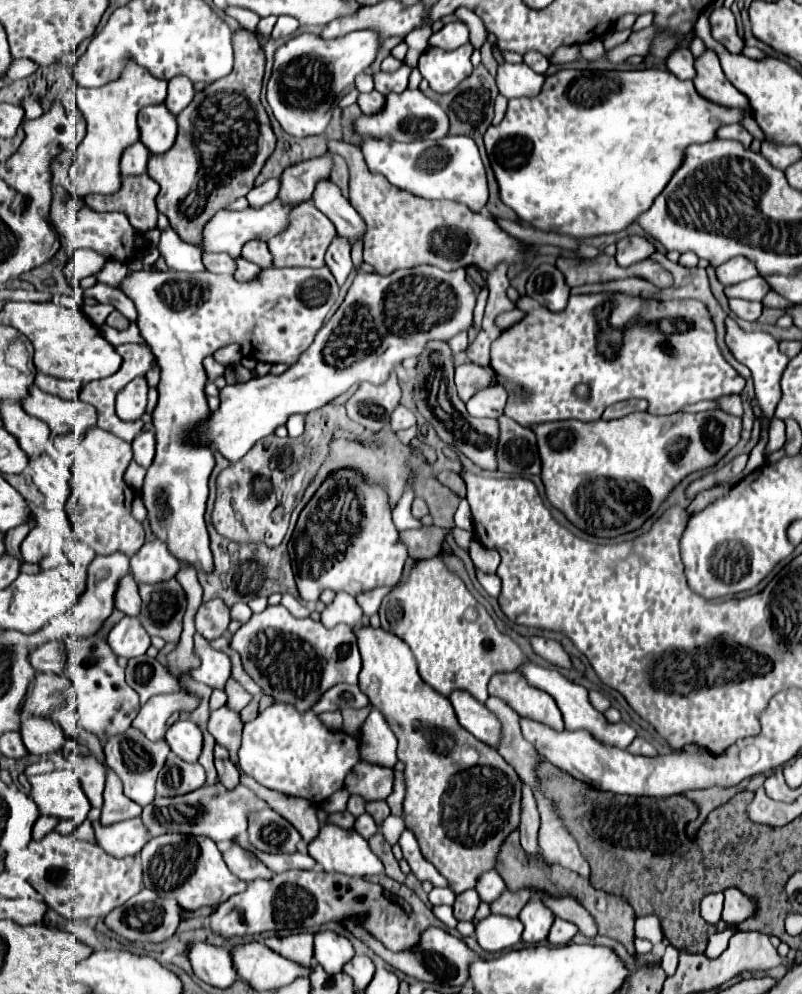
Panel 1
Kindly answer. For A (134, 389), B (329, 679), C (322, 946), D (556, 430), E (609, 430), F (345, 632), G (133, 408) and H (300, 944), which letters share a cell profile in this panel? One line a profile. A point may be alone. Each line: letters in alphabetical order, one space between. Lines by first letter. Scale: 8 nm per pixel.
A G
B F
C
D E
H

